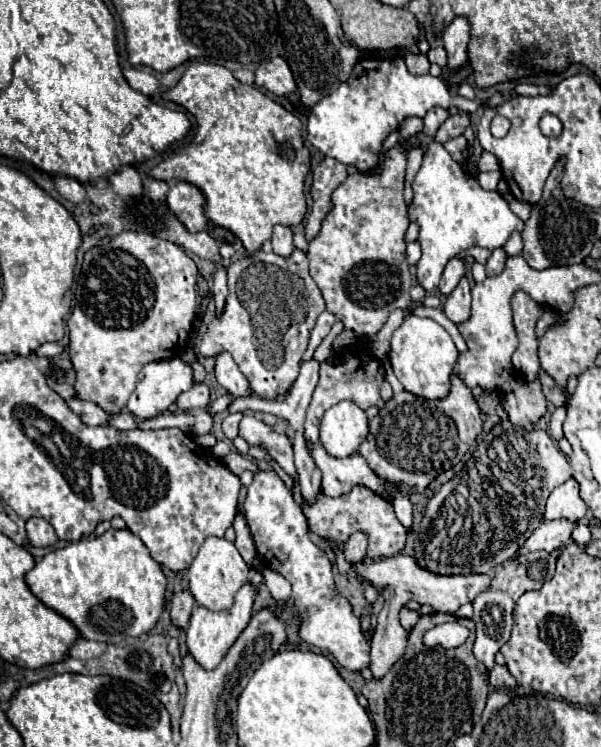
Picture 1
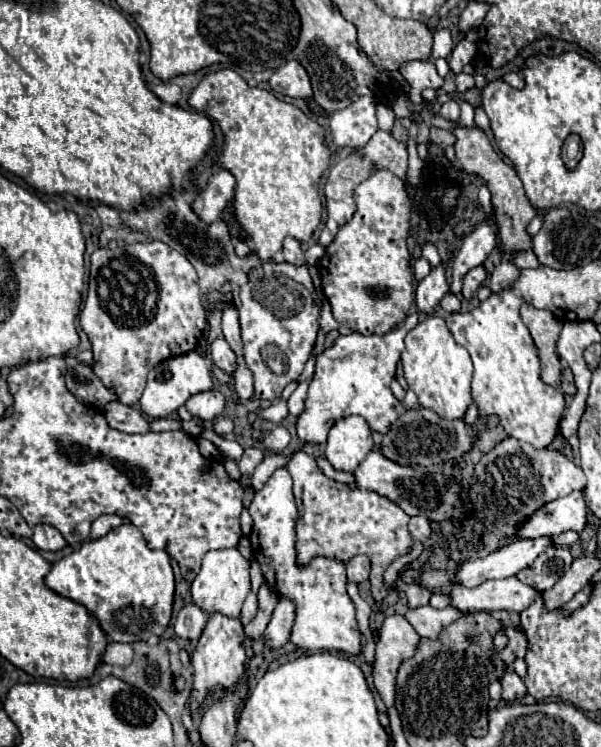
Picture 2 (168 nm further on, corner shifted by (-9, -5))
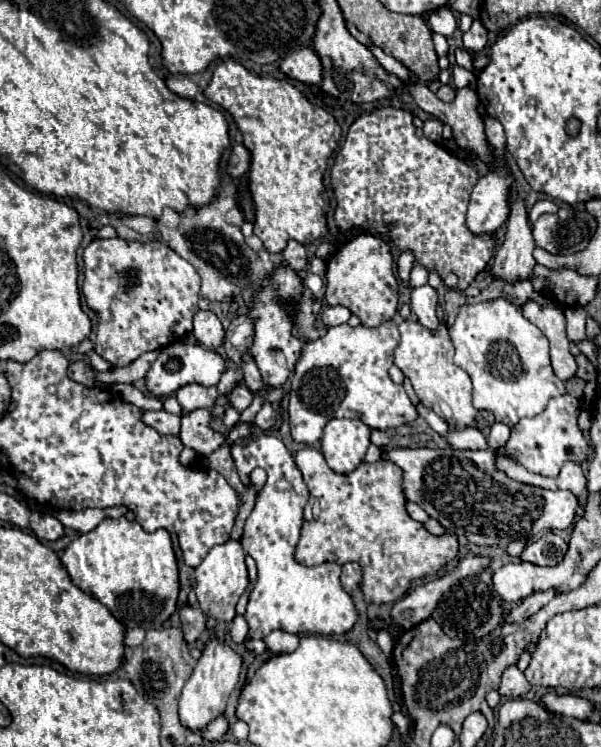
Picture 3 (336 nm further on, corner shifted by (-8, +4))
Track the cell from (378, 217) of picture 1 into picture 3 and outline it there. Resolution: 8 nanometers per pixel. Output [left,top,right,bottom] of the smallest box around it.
[326,234,398,326]

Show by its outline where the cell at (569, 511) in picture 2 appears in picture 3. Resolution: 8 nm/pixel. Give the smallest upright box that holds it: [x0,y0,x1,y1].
[382,448,578,548]

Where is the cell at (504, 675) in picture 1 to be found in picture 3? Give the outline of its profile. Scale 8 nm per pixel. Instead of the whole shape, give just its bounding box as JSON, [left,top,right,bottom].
[498,666,530,698]

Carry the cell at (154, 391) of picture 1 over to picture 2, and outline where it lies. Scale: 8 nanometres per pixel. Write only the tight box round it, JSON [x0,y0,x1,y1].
[139,351,213,419]

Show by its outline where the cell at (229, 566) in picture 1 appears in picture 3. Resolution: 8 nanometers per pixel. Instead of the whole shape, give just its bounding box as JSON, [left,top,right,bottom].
[194,540,250,622]

